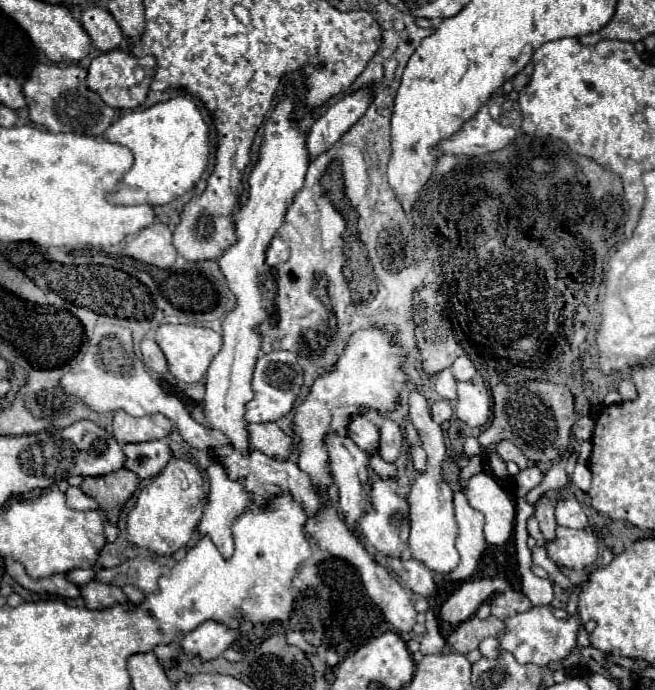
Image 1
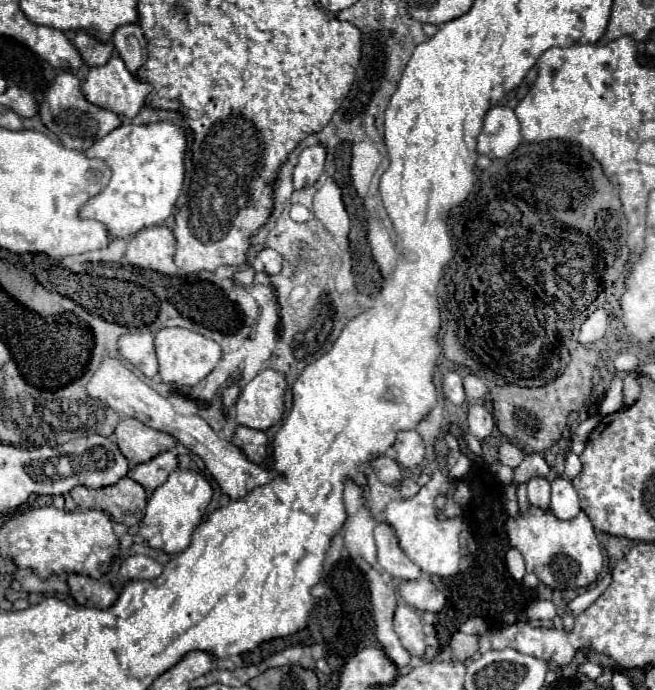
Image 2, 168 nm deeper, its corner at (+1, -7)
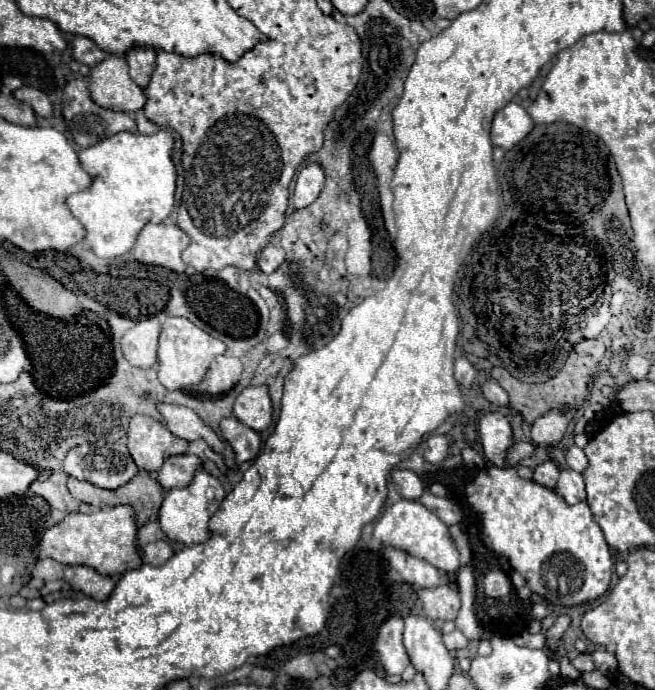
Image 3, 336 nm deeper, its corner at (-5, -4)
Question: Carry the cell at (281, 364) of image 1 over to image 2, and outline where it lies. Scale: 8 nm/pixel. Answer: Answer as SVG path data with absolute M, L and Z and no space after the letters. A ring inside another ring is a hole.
M265 369L251 379L235 403L235 421L243 427L265 431L283 417L285 377L279 371Z

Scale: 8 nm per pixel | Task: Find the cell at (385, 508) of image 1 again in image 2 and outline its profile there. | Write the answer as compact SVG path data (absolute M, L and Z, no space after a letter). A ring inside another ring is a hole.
M379 523L375 527L375 543L377 543L377 559L379 565L397 581L413 581L423 577L423 571L401 551L393 531L389 525Z

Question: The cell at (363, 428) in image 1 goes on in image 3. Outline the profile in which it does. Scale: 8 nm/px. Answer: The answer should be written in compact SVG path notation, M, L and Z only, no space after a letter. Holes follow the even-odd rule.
M395 468L391 472L391 478L393 478L393 486L395 490L403 496L403 498L409 498L409 500L417 500L423 492L423 482L419 480L419 476L413 472L413 470L407 470L407 468Z

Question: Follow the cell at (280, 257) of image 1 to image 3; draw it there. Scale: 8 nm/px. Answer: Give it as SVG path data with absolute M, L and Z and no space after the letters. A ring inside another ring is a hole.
M267 246L261 250L261 256L257 260L257 266L259 270L263 270L265 274L271 274L275 272L281 264L285 262L285 252L281 246Z

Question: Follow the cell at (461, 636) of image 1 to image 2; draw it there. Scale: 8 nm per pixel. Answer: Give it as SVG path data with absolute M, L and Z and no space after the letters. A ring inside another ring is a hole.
M455 633L451 639L451 653L457 661L467 661L477 653L477 637L475 635L465 635L465 633Z

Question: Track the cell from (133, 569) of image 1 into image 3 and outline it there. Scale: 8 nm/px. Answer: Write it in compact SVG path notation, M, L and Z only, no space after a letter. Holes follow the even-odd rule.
M151 542L141 548L141 560L151 566L163 566L171 558L173 550L167 542Z

